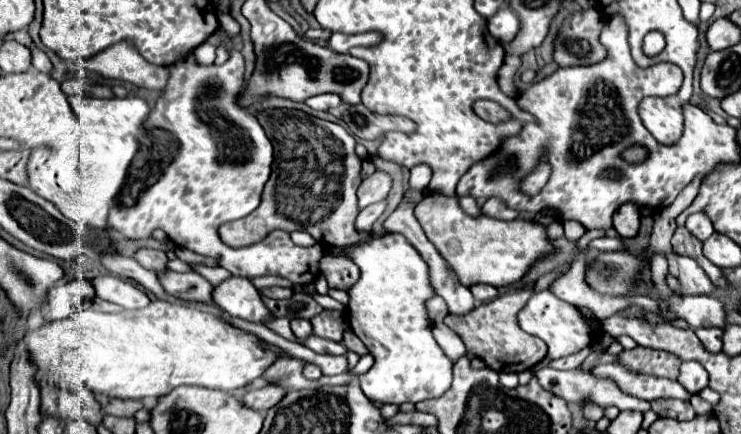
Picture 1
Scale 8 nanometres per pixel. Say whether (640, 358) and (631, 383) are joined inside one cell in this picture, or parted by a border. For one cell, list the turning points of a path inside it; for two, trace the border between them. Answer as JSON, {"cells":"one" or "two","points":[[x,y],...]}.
{"cells":"two","points":[[616,363],[618,365],[623,365],[629,372],[635,374],[656,376],[659,378],[668,378],[669,380],[678,381]]}

